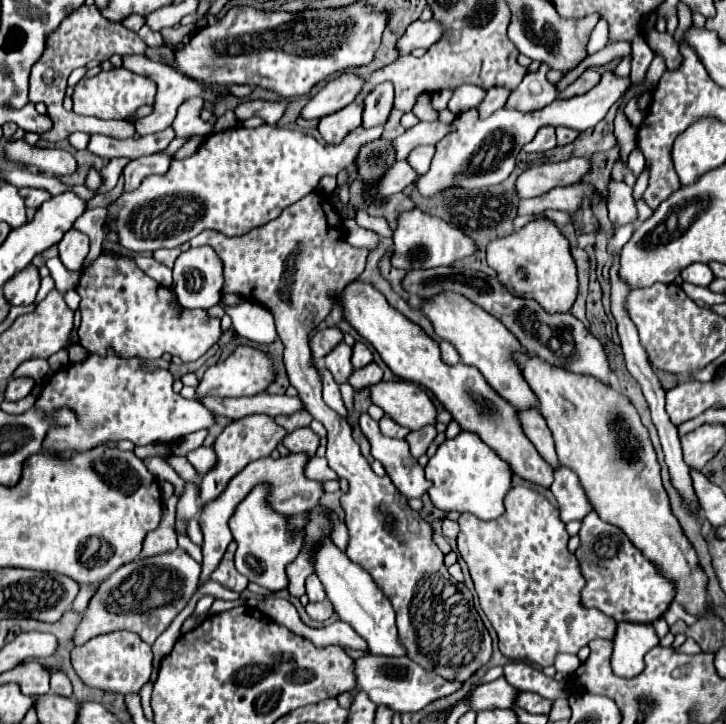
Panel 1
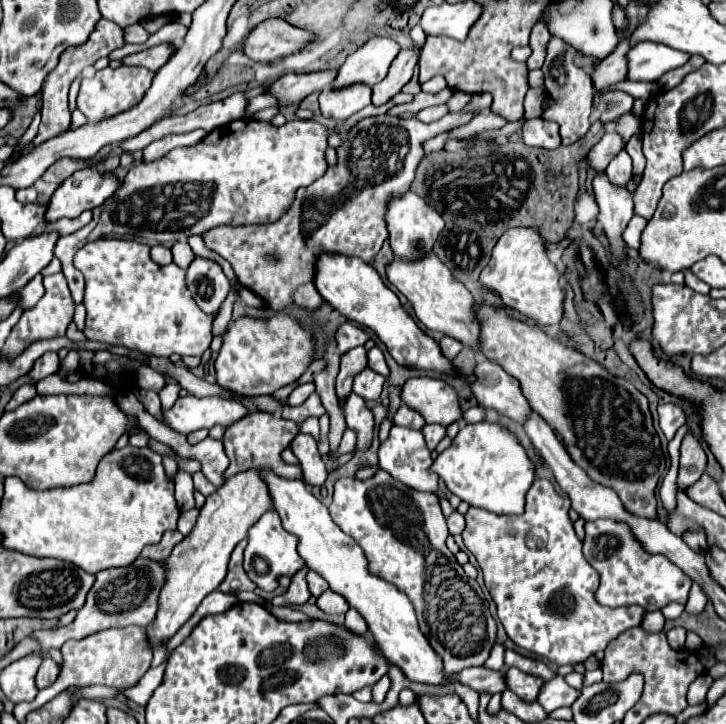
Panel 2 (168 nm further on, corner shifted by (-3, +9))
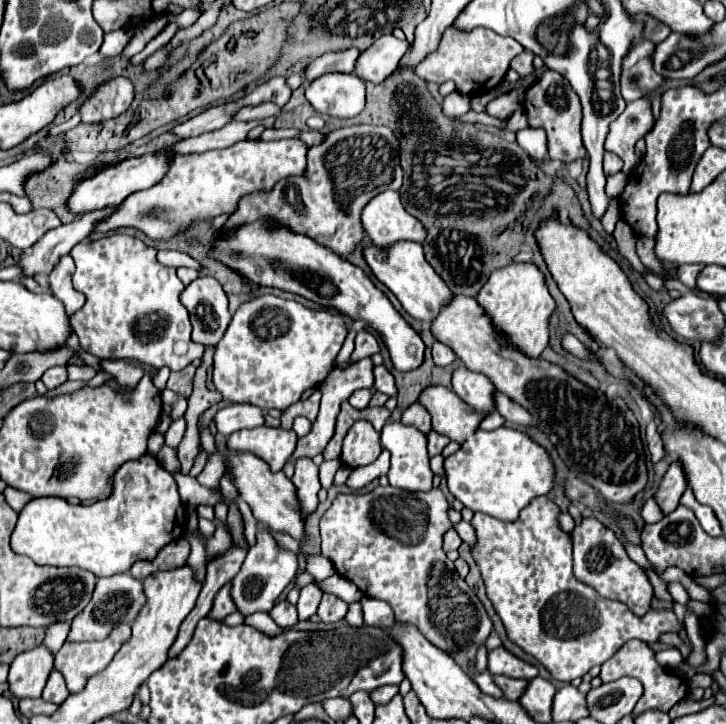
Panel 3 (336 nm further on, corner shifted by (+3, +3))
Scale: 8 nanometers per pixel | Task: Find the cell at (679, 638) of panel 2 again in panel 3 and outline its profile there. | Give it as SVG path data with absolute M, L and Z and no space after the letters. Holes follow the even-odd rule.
M667 647L667 649L661 649L659 653L657 653L657 661L667 669L667 667L677 667L681 661L683 661L683 657L681 657L681 651L679 649L675 649L675 647Z

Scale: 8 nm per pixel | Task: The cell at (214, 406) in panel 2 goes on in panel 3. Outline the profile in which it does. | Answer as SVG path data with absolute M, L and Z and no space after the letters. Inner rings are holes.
M233 403L215 415L215 427L221 435L231 435L233 431L239 429L253 429L263 425L263 411L255 405L247 403Z

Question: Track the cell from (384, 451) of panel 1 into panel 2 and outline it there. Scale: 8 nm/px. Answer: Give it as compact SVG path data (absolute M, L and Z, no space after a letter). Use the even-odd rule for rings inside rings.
M393 425L389 439L385 443L381 443L381 447L379 447L381 469L385 469L391 477L401 481L403 485L417 489L417 491L437 491L439 477L437 477L437 473L431 471L431 463L433 463L433 459L425 445L425 437L421 431L415 431L415 429Z

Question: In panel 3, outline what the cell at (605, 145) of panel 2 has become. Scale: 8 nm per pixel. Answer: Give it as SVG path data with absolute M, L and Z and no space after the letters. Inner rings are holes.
M645 99L627 103L621 117L609 129L609 135L605 139L605 151L611 151L621 157L627 165L627 173L631 173L639 163L639 157L633 153L633 147L645 133L651 131L651 127L651 103Z

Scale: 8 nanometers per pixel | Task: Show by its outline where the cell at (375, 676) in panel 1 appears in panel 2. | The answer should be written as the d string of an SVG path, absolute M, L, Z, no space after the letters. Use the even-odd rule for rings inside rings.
M475 667L475 669L465 669L459 675L459 681L469 685L475 691L487 691L487 693L503 693L507 689L505 685L505 669L493 671L487 667Z

